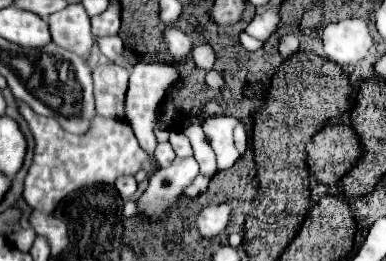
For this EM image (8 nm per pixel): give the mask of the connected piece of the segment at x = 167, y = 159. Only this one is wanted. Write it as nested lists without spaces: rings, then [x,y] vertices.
[[[158,143],[156,147],[156,159],[160,163],[160,167],[168,167],[172,161],[174,161],[174,149],[170,143]]]

